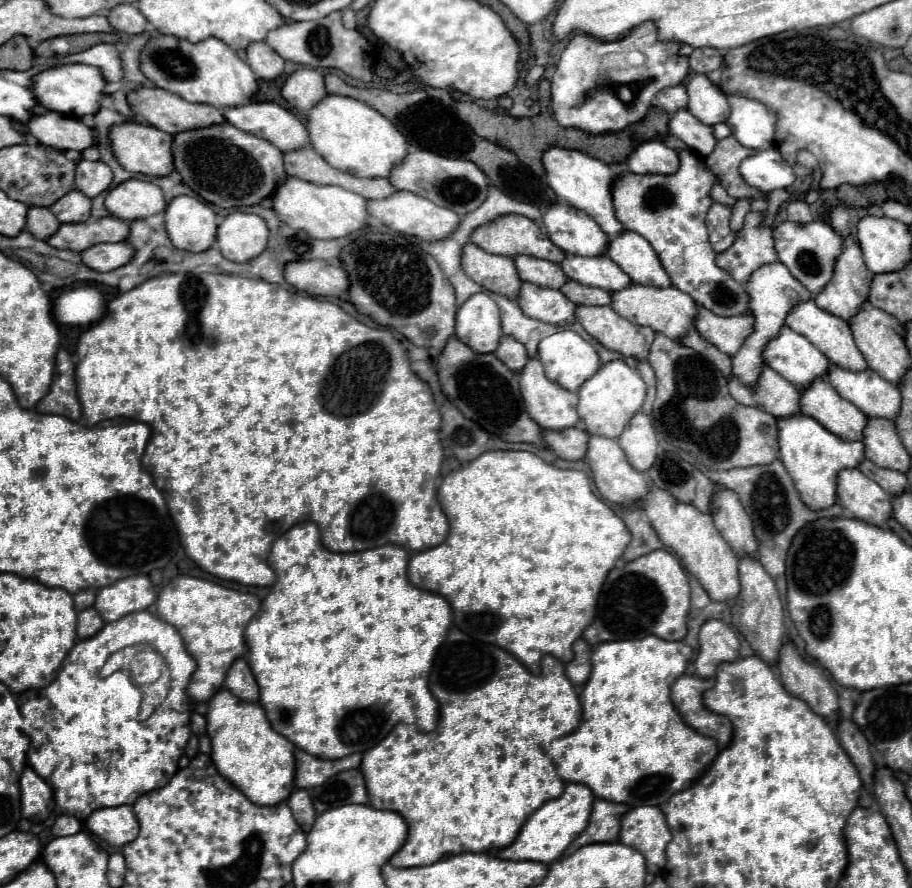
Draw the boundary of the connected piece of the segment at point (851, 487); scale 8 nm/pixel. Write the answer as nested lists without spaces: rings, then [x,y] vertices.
[[[845,468],[837,474],[837,504],[851,516],[883,526],[891,518],[891,494],[857,468]]]

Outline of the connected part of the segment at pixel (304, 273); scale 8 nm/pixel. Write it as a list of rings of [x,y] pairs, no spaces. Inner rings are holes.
[[[297,260],[285,264],[285,280],[311,296],[343,296],[349,290],[347,274],[327,260]]]

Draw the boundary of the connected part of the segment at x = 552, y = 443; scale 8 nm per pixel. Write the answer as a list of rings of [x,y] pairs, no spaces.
[[[565,428],[561,432],[543,430],[543,444],[563,460],[581,460],[587,452],[587,434],[579,428]]]

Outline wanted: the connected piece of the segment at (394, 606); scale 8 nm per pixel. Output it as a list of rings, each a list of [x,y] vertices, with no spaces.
[[[303,522],[303,524],[295,524],[289,532],[285,532],[281,538],[277,538],[273,542],[267,562],[277,574],[277,582],[271,588],[271,592],[267,594],[267,598],[263,600],[257,616],[249,622],[249,626],[245,630],[245,640],[249,646],[247,662],[251,664],[253,676],[261,690],[259,704],[265,708],[273,730],[279,732],[281,736],[285,736],[287,740],[291,740],[297,748],[303,748],[305,752],[311,752],[313,756],[319,756],[325,760],[337,760],[337,758],[349,756],[353,752],[365,752],[367,748],[373,748],[399,722],[415,724],[423,732],[433,730],[437,724],[437,718],[439,718],[439,702],[433,698],[433,694],[429,690],[429,672],[431,672],[431,664],[433,664],[437,648],[447,638],[447,630],[451,626],[453,616],[451,616],[451,604],[447,604],[447,600],[443,600],[443,596],[415,588],[407,580],[409,552],[397,544],[385,544],[379,548],[363,550],[363,552],[337,554],[337,552],[327,550],[321,544],[319,528],[313,522]]]

